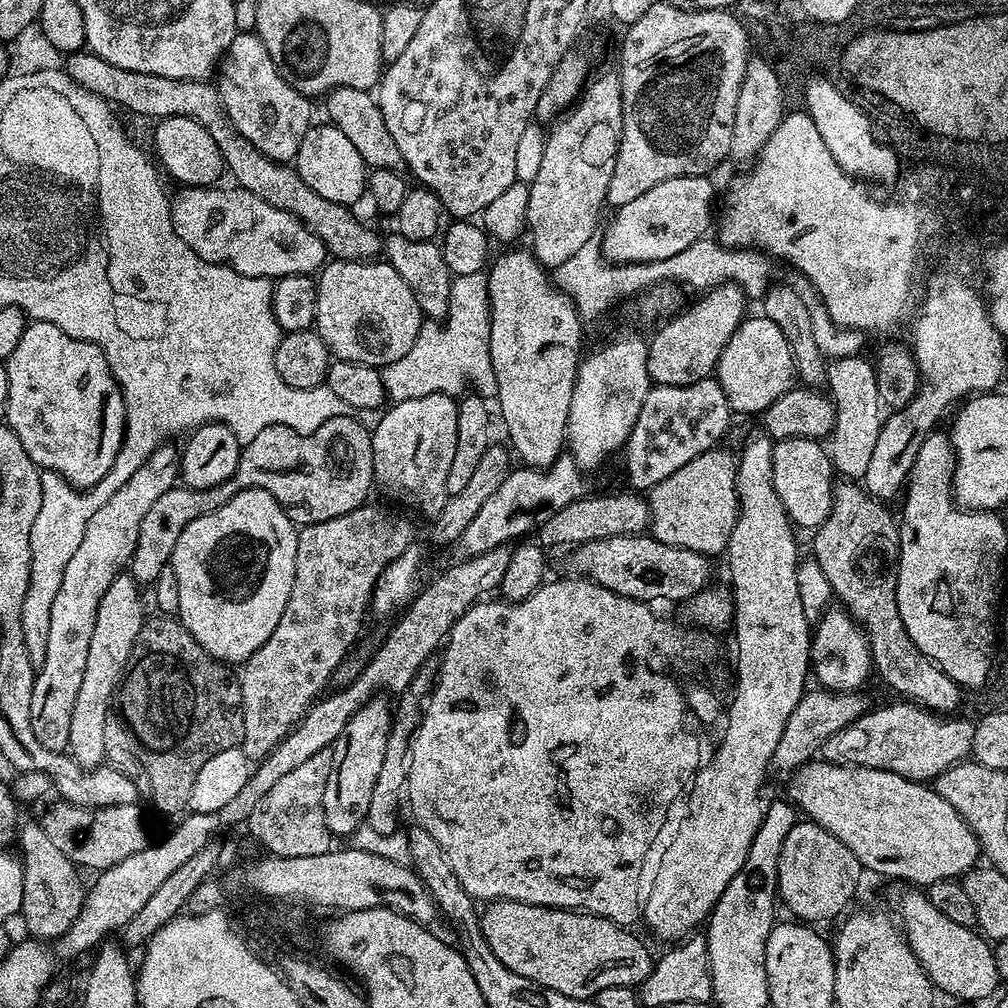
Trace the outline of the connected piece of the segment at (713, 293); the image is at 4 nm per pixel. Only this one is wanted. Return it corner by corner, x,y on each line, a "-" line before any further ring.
733,283
720,284
703,293
704,300
696,300
685,312
680,312
669,324
664,324
648,340
648,376
653,385
686,386
699,380
707,380
715,373
716,363
730,340
730,334
746,319
744,304
746,297
743,289

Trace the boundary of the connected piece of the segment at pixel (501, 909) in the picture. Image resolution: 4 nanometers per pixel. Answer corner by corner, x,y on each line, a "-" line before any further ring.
493,900
480,912
480,932
494,958
514,974
570,998
592,1000
606,986
636,988
648,977
654,956
627,927
605,916
544,908
517,900

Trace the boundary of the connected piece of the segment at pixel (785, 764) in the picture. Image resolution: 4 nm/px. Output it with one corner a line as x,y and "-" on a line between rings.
821,686
805,691
798,706
794,706
794,714
790,714
782,730
778,750
774,750
772,755
772,768
784,772
783,774
791,774
807,764
817,755
820,745
826,742
826,738
830,738
830,734
838,734
838,730
850,726
850,722
862,718
869,712
870,703
868,704
863,694
864,692
860,690
832,691

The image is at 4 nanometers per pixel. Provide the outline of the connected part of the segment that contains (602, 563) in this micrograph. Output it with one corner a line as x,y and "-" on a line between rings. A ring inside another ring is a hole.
651,534
634,536
611,536
609,540
595,540
585,544
577,544
571,549
572,568
577,577
593,580
596,584
610,590
619,596
631,600
681,600
687,602
694,594
709,587
708,564
709,557
698,554
694,550
682,550
682,546
666,546
666,542
658,542

